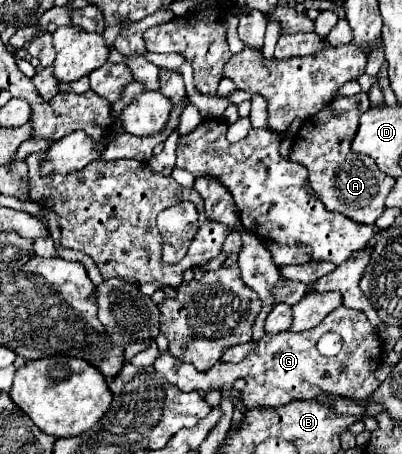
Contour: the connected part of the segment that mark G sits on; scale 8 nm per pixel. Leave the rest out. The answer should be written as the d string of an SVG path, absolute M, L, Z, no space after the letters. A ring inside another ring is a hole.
M342 305L314 329L300 331L300 333L284 331L278 335L264 335L258 341L256 349L250 351L244 357L244 361L236 365L218 361L212 369L200 373L196 371L194 365L184 363L172 357L170 353L164 353L156 359L154 369L162 373L168 379L168 383L176 385L180 391L196 391L196 389L200 389L202 393L208 393L210 389L220 391L224 383L234 383L236 379L244 379L247 384L243 389L241 401L247 409L254 409L256 407L282 407L288 401L314 399L322 393L368 399L380 387L380 381L374 375L376 355L378 355L378 365L380 365L384 359L384 345L376 337L376 331L366 319L366 315ZM330 331L342 337L344 347L338 355L324 357L320 355L316 343L324 333L330 333Z

